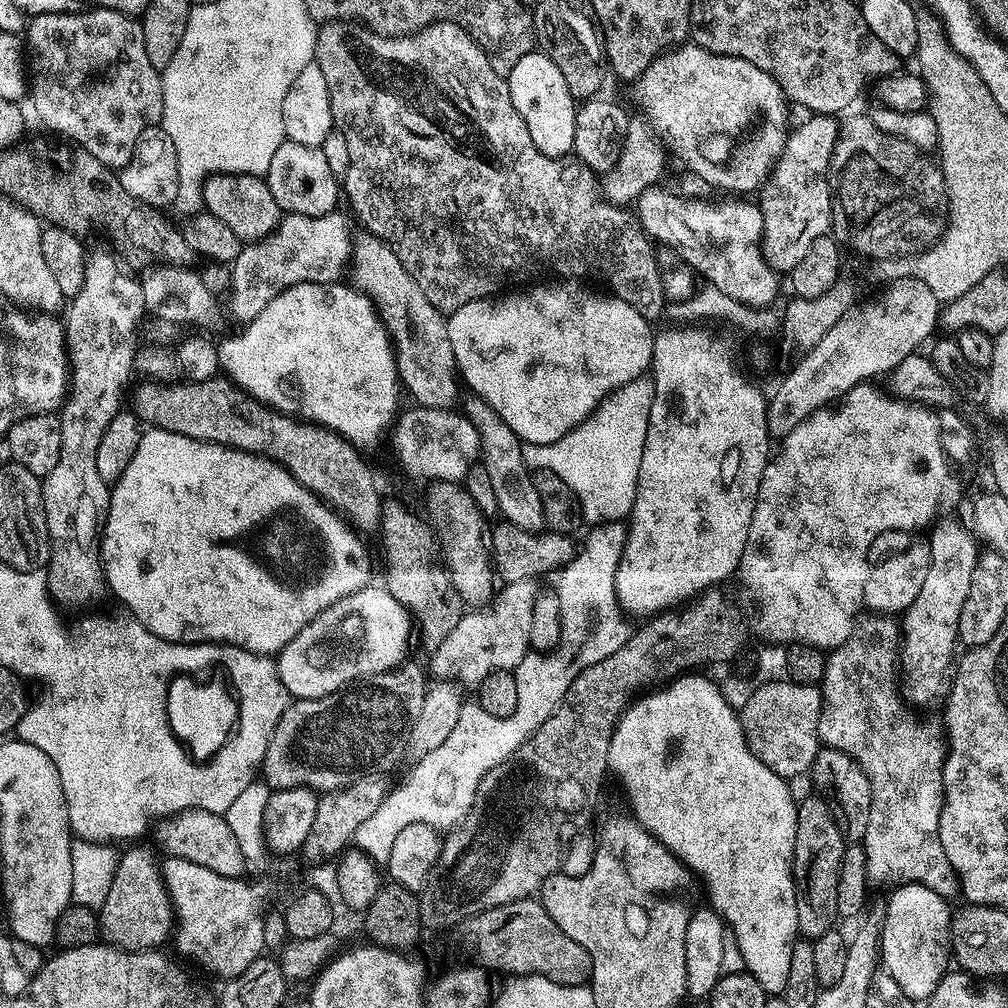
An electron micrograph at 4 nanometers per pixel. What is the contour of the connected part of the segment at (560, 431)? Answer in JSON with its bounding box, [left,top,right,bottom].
[447,282,653,444]

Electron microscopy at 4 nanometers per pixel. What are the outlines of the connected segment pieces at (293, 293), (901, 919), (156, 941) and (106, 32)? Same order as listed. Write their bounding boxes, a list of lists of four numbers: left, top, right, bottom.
[[219,282,402,450],[880,883,952,1002],[98,846,174,952],[27,8,164,170]]

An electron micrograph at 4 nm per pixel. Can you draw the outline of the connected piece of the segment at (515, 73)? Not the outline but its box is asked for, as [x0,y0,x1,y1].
[506,50,578,158]

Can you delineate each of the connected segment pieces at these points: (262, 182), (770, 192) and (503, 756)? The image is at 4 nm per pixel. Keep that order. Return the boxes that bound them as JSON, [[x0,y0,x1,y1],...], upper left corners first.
[[200,172,282,242],[758,114,840,274],[391,521,632,830]]

